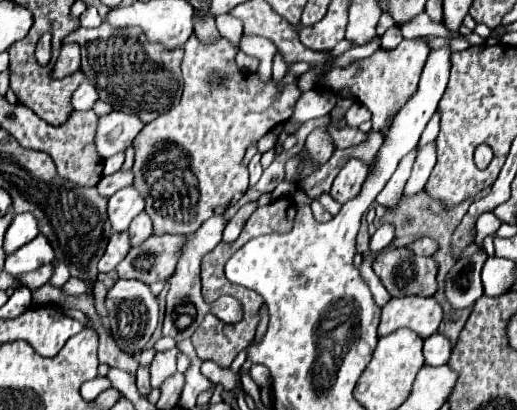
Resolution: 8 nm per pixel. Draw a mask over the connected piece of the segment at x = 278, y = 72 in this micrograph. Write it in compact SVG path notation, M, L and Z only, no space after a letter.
M277 51L273 57L273 79L279 81L287 73L287 69L289 69L289 65L283 61L283 57L279 57L279 51Z

